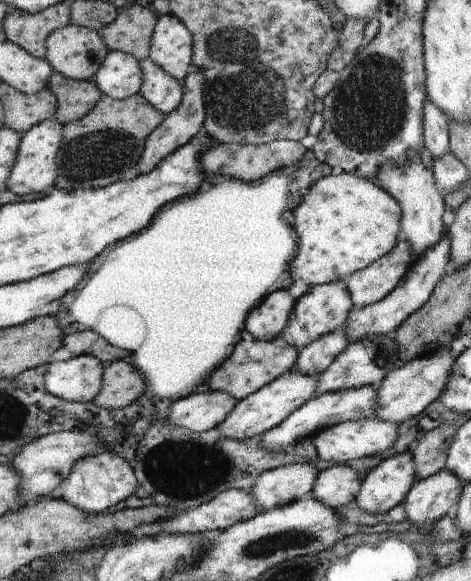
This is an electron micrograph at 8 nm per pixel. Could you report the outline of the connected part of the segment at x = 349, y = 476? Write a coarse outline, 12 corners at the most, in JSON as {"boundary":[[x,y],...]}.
{"boundary":[[349,465],[321,470],[311,493],[329,509],[356,499],[361,476]]}

